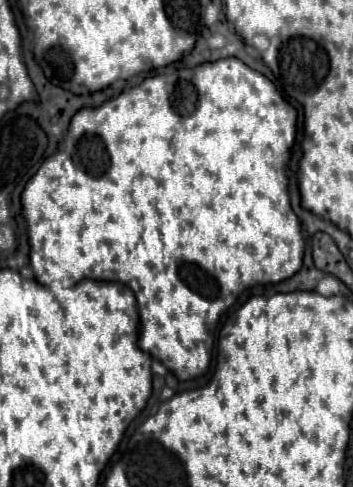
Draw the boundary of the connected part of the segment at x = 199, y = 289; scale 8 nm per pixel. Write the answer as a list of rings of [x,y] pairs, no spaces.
[[[221,58],[215,62],[205,62],[187,70],[185,74],[155,74],[147,76],[139,86],[129,92],[121,92],[105,100],[97,108],[81,108],[69,124],[67,136],[63,140],[63,148],[49,156],[39,172],[27,182],[21,192],[23,218],[27,222],[29,234],[29,264],[35,272],[35,278],[43,286],[75,286],[83,278],[93,280],[115,280],[131,286],[137,308],[139,308],[139,348],[161,360],[179,380],[189,380],[201,376],[211,362],[211,350],[215,342],[215,330],[219,318],[237,302],[239,294],[255,284],[271,284],[281,282],[293,276],[303,262],[303,236],[301,224],[295,212],[291,210],[287,196],[287,152],[291,150],[297,134],[297,112],[283,96],[275,90],[275,86],[257,70],[251,70],[239,58]]]

